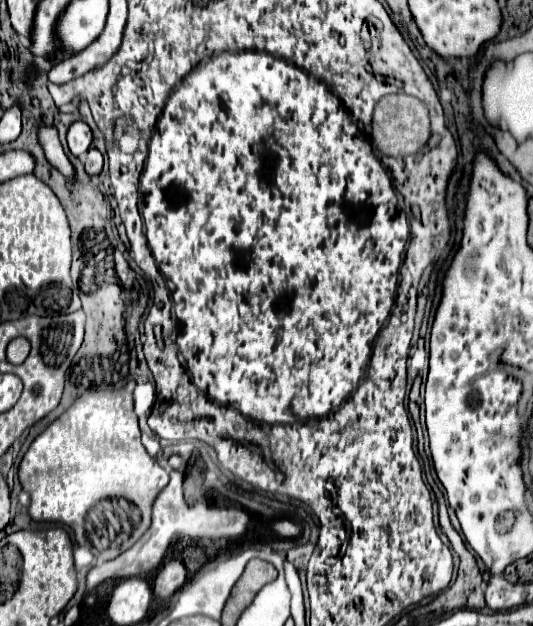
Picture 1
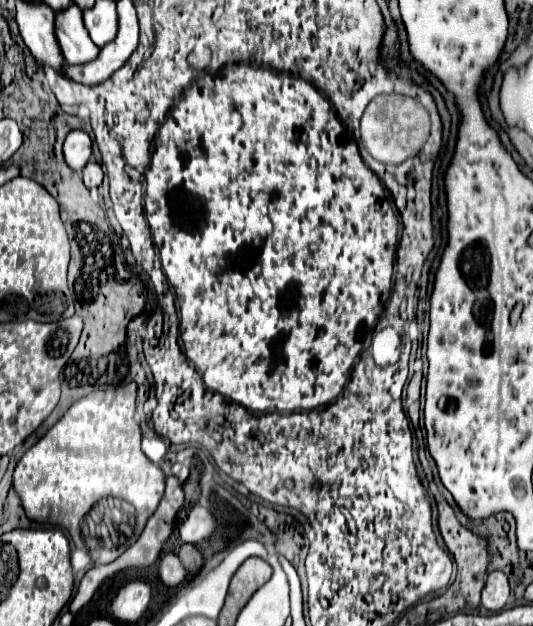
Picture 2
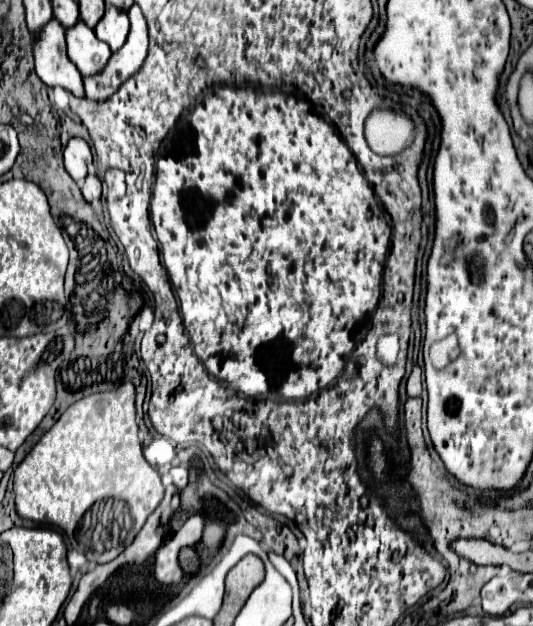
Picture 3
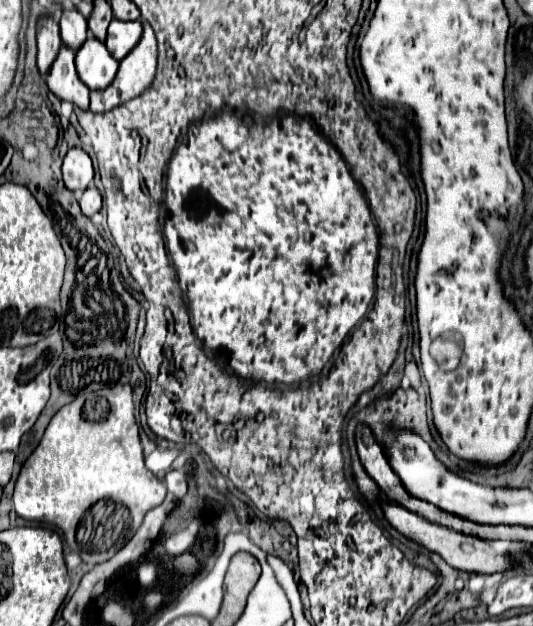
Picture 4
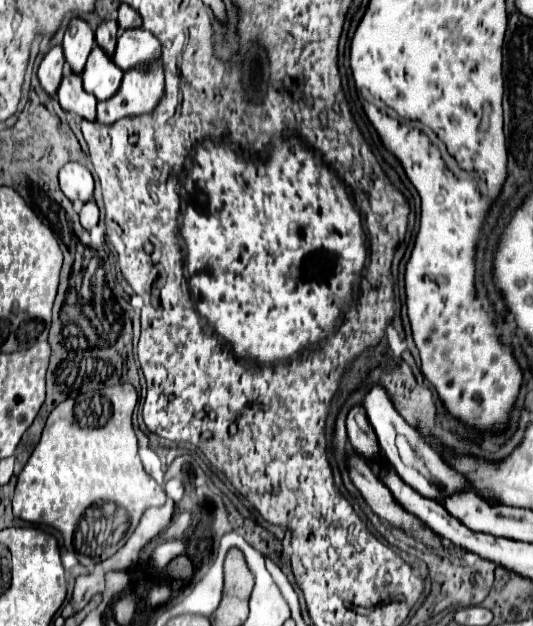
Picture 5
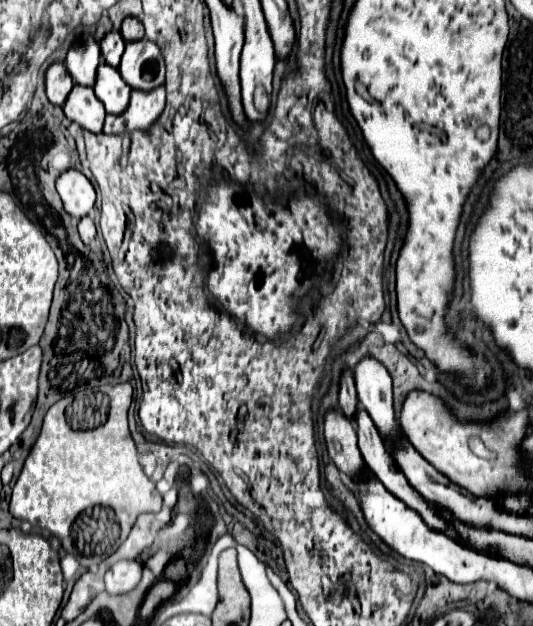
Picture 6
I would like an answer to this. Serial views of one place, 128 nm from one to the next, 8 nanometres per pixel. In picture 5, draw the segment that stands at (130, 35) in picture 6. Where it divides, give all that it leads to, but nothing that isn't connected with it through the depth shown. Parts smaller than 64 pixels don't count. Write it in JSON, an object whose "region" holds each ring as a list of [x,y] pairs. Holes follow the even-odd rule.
{"region":[[[122,4],[120,10],[118,10],[118,26],[122,30],[140,28],[142,26],[142,18],[140,18],[140,14],[134,8],[130,8],[128,4]]]}

